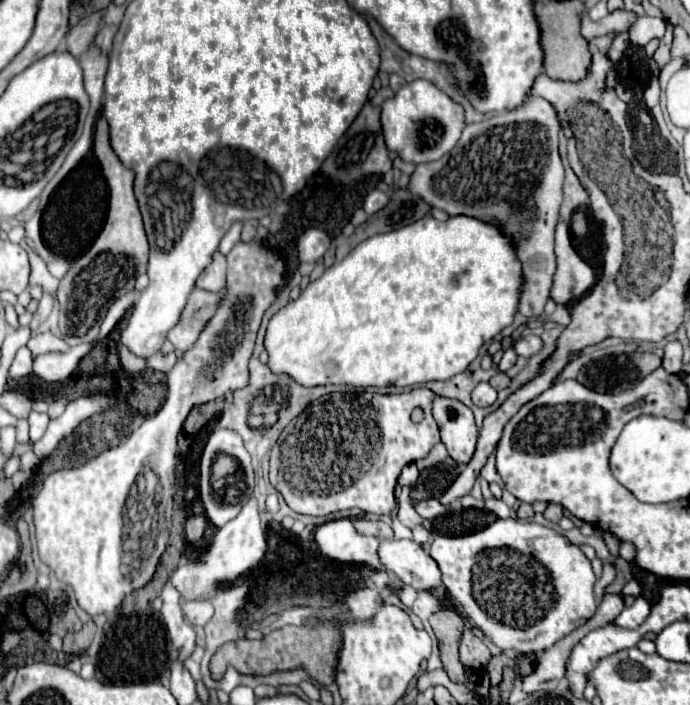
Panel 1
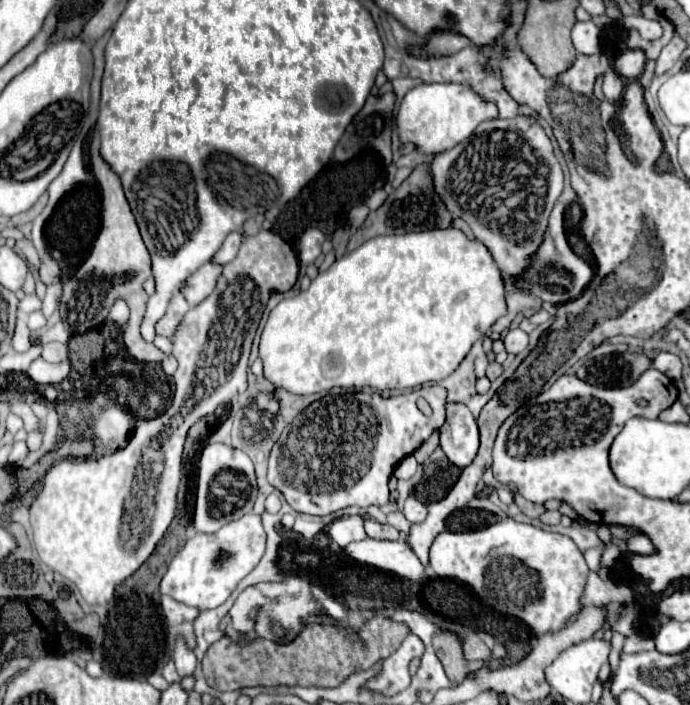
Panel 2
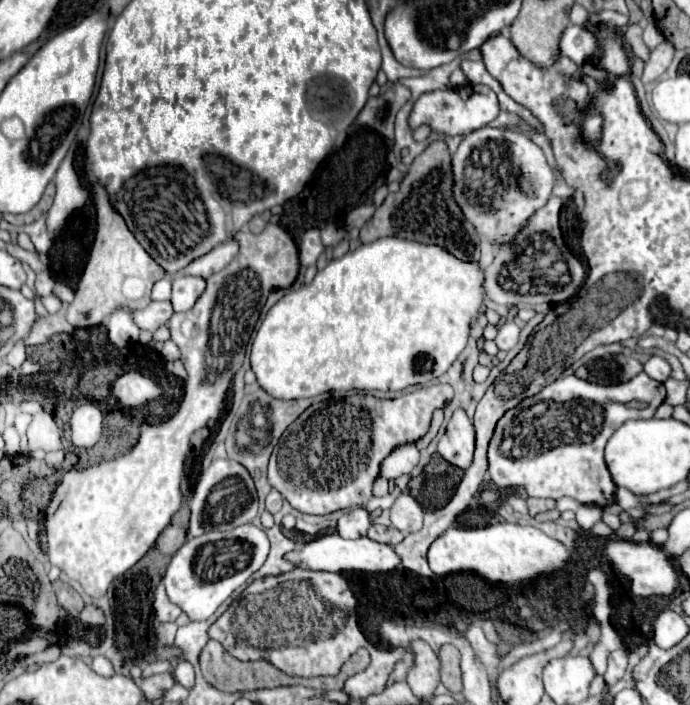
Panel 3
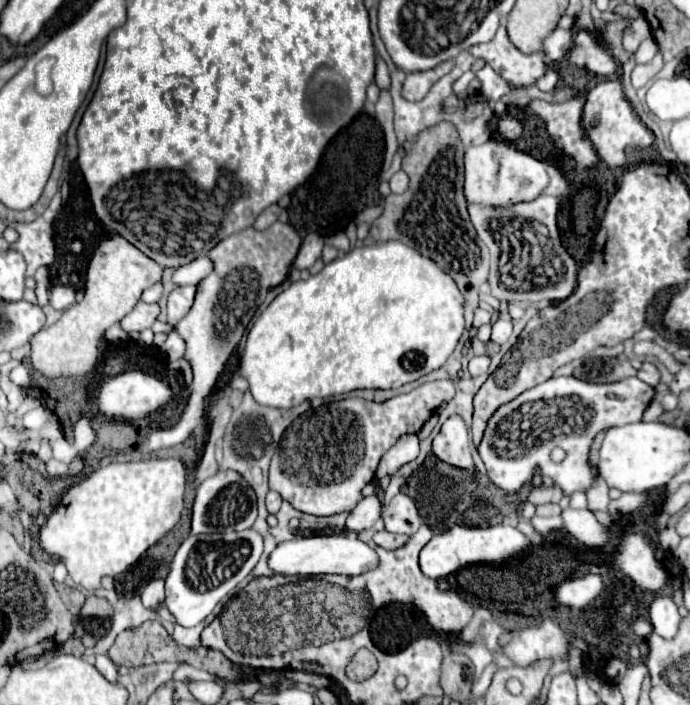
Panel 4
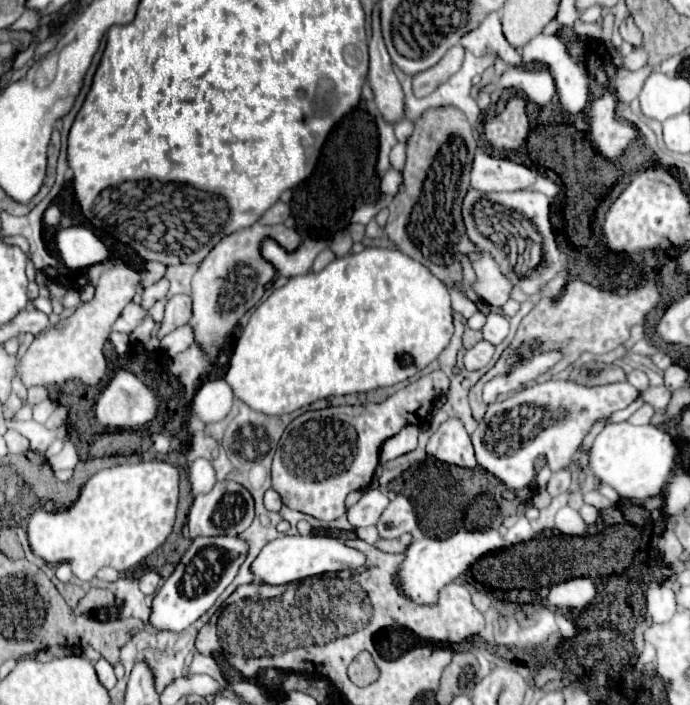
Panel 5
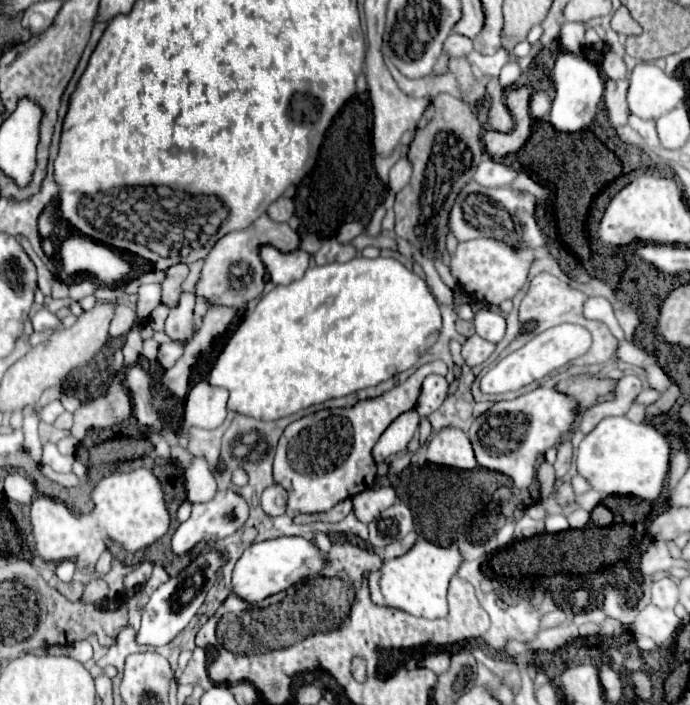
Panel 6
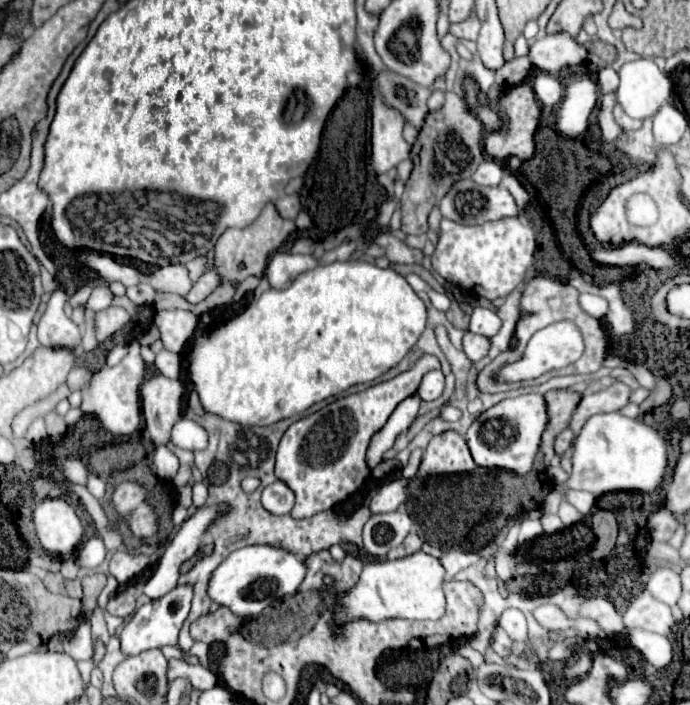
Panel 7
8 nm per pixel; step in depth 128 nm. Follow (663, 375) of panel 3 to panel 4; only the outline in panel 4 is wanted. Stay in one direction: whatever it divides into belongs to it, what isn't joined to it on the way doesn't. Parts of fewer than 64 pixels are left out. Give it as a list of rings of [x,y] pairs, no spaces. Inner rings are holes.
[[[644,362],[642,366],[640,366],[640,370],[638,370],[638,374],[636,374],[642,382],[646,382],[646,384],[650,384],[650,386],[656,386],[658,382],[660,382],[660,376],[658,376],[658,370],[656,370],[656,366],[654,364],[650,364],[650,362]]]

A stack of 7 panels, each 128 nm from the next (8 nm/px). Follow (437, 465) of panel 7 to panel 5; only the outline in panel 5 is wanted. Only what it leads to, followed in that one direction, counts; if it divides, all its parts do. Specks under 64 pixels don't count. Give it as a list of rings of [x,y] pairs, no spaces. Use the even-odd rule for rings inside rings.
[[[456,418],[446,420],[428,440],[426,452],[446,464],[462,466],[462,468],[474,468],[474,448],[470,442],[468,432],[464,430],[462,422]]]

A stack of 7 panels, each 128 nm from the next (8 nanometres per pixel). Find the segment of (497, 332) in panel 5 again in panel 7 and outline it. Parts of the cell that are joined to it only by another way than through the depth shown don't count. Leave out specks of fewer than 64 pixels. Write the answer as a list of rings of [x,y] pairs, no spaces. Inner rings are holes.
[[[474,308],[470,314],[470,332],[480,334],[480,336],[494,336],[500,330],[500,318],[490,310],[490,308]]]

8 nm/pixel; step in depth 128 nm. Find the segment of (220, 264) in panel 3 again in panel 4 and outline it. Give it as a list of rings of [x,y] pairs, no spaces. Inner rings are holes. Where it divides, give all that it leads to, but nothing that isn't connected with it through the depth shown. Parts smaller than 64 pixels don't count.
[[[200,256],[196,260],[192,260],[186,266],[180,266],[174,276],[172,282],[176,286],[184,286],[184,284],[198,284],[204,276],[208,276],[208,272],[212,272],[212,264],[208,264],[206,256]]]

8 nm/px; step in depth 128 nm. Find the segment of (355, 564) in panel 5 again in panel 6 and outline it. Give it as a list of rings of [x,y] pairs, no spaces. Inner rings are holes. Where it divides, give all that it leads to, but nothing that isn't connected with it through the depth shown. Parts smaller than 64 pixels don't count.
[[[282,536],[282,538],[274,538],[274,540],[256,542],[256,544],[248,546],[244,550],[244,554],[240,556],[240,560],[234,564],[232,594],[236,594],[244,602],[258,604],[272,594],[288,590],[290,582],[294,586],[302,578],[316,576],[322,566],[324,566],[324,556],[320,554],[318,546],[304,538]]]

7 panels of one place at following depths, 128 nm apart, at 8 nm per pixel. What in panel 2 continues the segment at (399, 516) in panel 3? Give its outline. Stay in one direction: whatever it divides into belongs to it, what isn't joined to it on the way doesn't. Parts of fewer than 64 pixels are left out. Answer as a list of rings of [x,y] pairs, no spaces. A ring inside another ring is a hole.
[[[408,498],[404,502],[404,510],[402,510],[404,518],[410,522],[410,524],[416,524],[416,522],[422,522],[426,518],[426,506],[416,500],[416,498]]]

